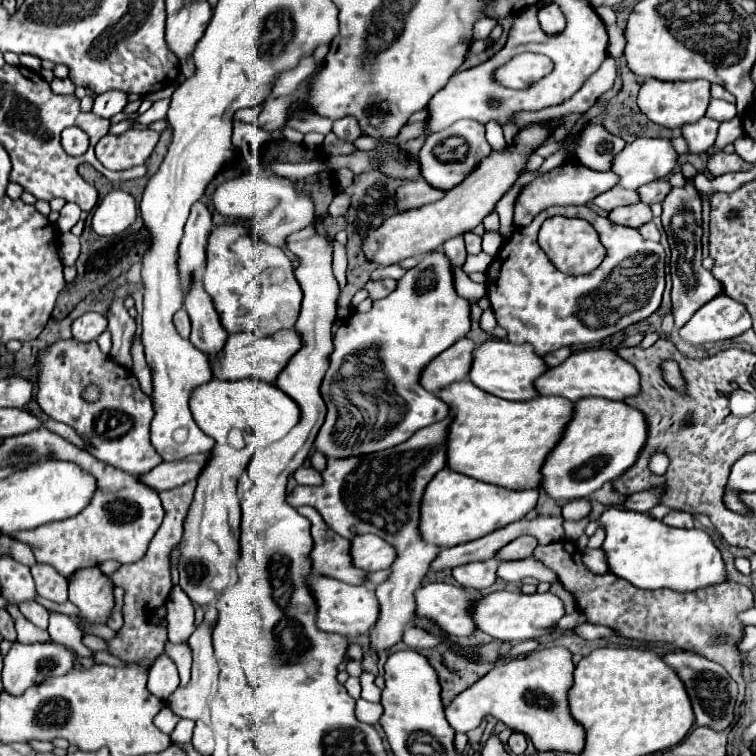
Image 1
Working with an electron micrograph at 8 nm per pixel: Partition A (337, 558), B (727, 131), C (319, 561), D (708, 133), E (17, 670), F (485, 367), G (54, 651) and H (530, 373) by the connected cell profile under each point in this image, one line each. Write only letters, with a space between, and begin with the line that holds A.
A C
B
D
E G
F H

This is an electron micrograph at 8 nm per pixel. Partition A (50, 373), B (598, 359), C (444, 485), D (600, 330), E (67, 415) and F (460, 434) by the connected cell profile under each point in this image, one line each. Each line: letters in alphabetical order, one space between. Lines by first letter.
A E
B
C
D
F

